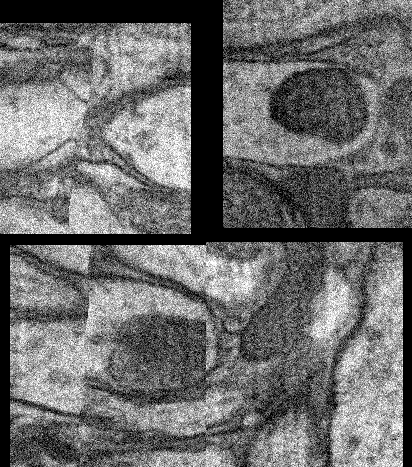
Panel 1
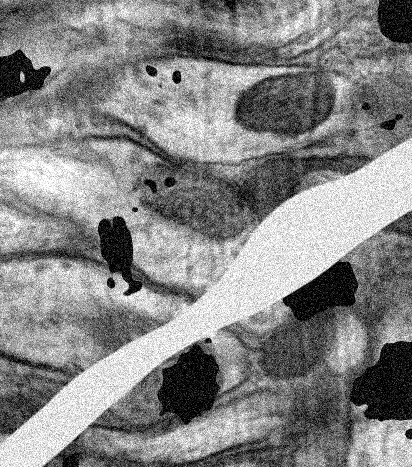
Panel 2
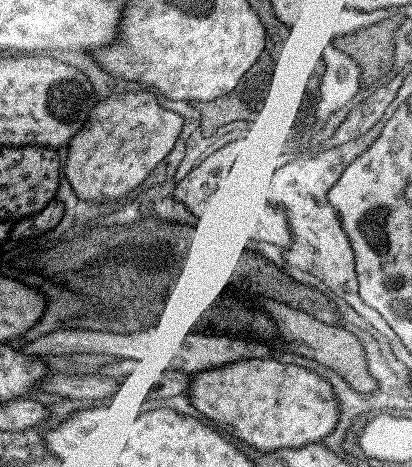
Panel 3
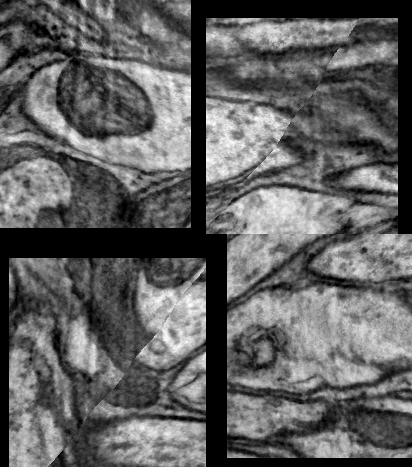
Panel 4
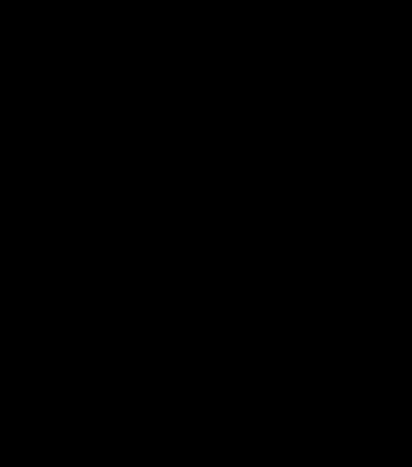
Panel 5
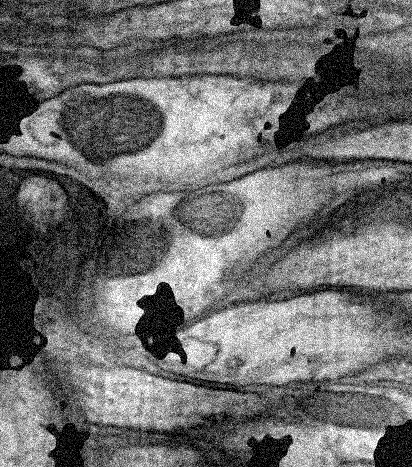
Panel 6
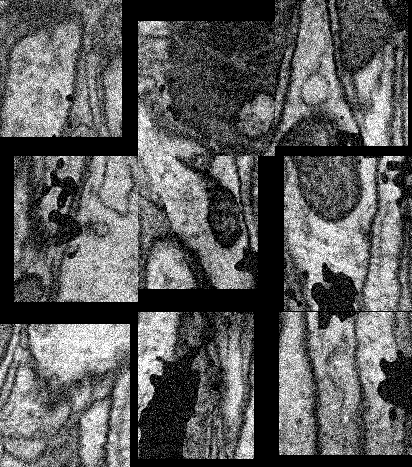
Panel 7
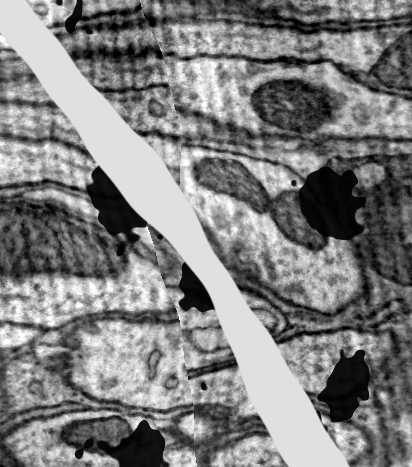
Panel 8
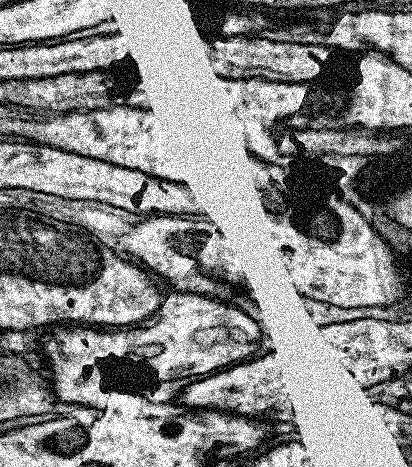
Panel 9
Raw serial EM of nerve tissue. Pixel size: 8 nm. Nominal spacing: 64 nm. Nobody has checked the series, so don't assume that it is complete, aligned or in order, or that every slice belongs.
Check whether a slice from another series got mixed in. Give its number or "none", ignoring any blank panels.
3

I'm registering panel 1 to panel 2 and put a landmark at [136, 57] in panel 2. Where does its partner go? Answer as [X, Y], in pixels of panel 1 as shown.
[135, 90]

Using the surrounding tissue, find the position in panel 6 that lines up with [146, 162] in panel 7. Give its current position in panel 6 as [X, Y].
[182, 294]

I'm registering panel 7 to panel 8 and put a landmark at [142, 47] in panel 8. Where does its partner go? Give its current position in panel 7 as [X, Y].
[402, 335]

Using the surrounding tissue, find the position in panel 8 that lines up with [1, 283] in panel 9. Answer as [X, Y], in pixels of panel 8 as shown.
[49, 284]

